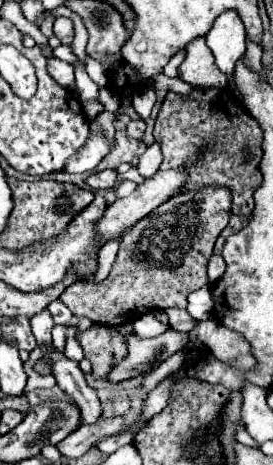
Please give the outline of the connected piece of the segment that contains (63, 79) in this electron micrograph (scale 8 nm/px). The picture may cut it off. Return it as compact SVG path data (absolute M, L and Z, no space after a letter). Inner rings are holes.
M52 56L47 59L48 72L55 81L65 89L75 90L74 66Z

